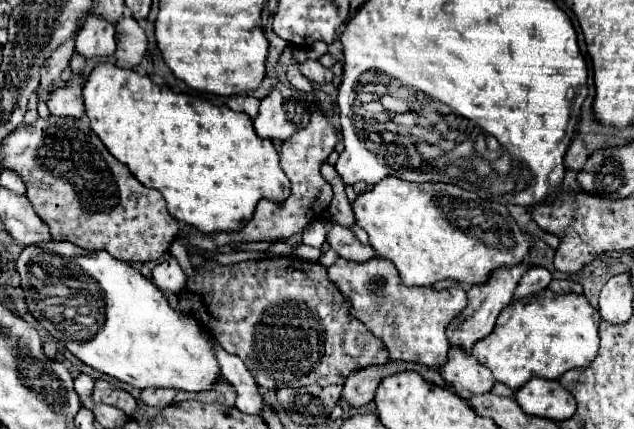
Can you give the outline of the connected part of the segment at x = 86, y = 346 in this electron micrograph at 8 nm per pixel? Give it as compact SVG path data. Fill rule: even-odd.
M48 241L44 245L24 247L16 269L34 319L88 367L136 389L168 387L180 391L208 391L220 379L218 359L210 339L200 331L200 325L196 325L192 317L172 309L166 295L150 279L128 263L116 261L110 253L92 253L66 241Z

